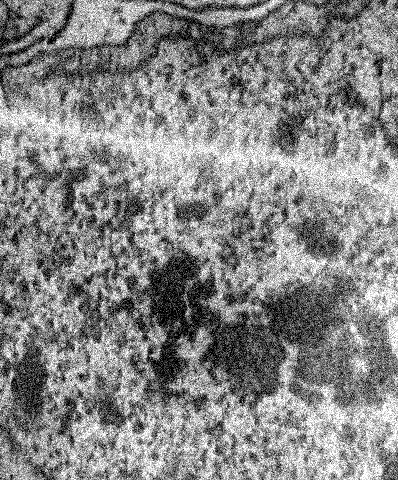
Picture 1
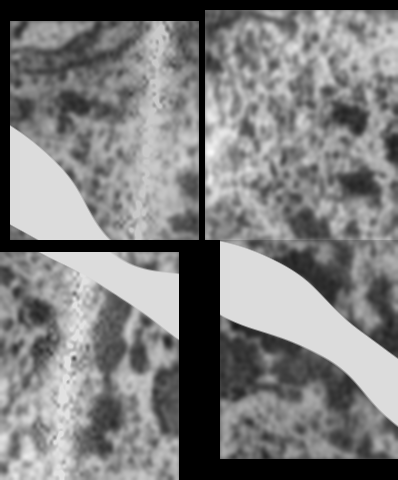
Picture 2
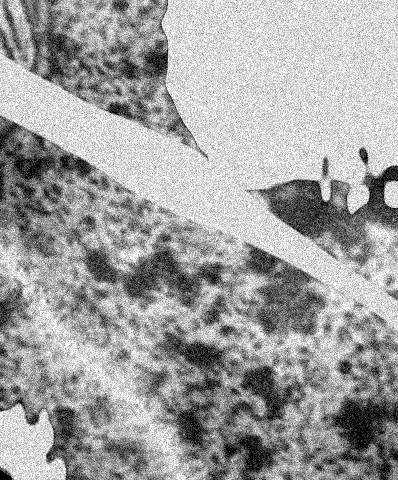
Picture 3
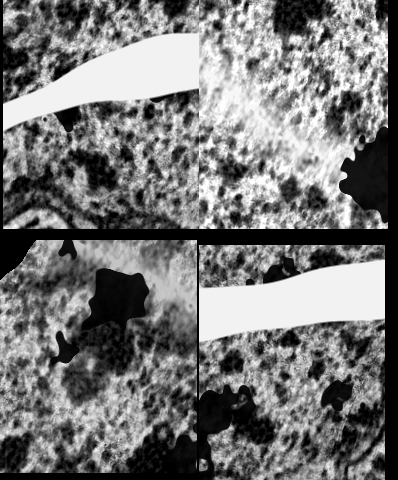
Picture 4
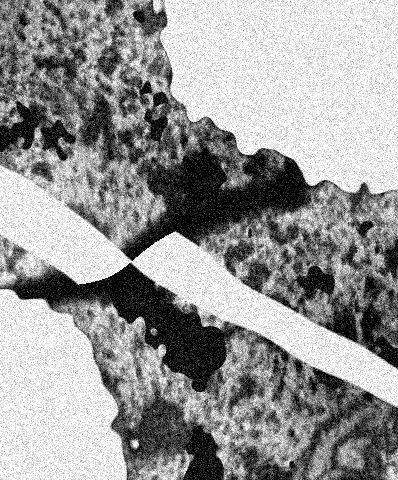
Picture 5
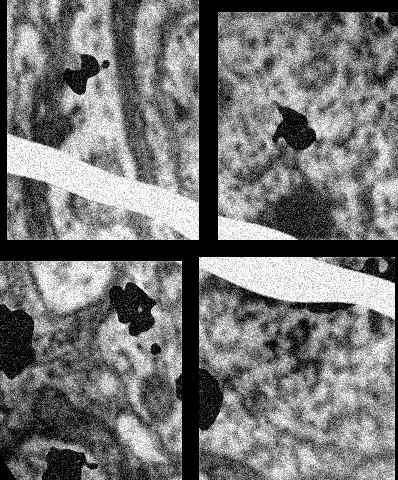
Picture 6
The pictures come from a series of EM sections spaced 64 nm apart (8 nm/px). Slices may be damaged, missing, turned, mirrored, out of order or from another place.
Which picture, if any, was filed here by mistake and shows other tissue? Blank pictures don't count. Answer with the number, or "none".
6

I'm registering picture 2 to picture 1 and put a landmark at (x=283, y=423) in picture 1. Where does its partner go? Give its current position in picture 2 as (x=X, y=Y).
(x=272, y=423)

